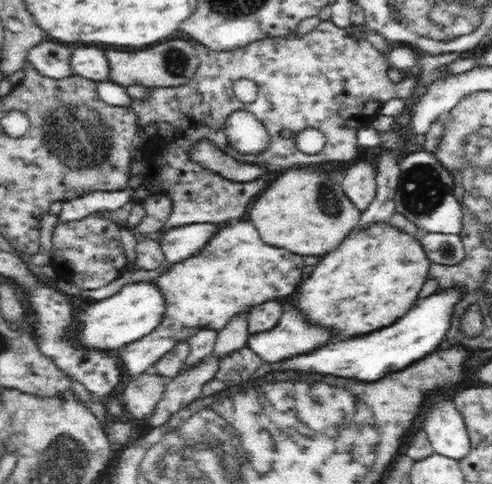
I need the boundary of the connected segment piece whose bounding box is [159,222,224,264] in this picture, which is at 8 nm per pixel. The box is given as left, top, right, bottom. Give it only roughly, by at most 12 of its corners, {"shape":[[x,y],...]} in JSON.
{"shape":[[202,222],[167,230],[159,240],[166,262],[196,255],[217,234]]}

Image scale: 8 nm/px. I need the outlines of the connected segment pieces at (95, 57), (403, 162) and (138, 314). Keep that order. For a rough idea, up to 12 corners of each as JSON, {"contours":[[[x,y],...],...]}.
{"contours":[[[88,46],[71,52],[74,75],[108,81],[104,50]],[[435,154],[402,157],[395,210],[459,235],[455,181]],[[152,282],[128,284],[78,314],[78,342],[115,353],[165,314]]]}

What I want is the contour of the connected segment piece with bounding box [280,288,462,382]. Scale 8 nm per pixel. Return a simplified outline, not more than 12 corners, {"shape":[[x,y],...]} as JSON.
{"shape":[[460,288],[419,299],[368,338],[282,361],[282,372],[374,382],[438,350]]}

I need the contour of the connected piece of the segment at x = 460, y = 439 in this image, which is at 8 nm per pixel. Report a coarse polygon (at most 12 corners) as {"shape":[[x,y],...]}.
{"shape":[[448,398],[426,408],[434,452],[459,461],[470,451],[461,413]]}

